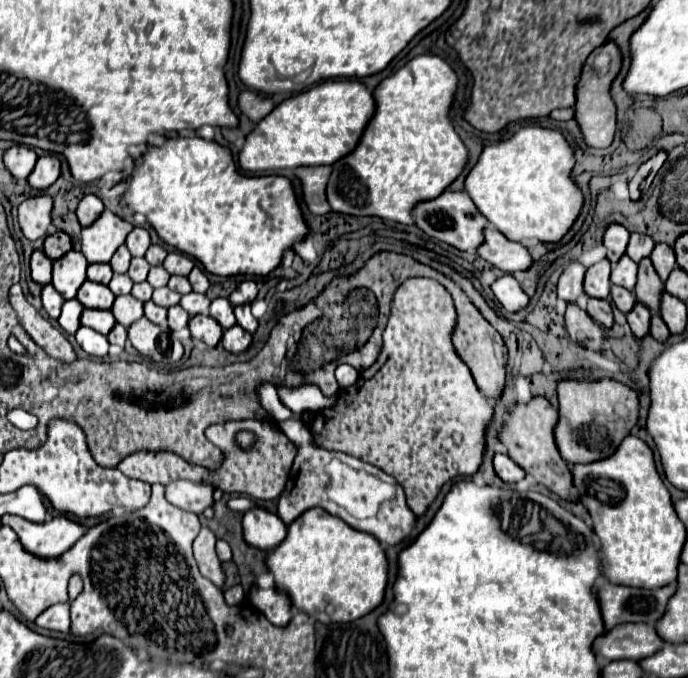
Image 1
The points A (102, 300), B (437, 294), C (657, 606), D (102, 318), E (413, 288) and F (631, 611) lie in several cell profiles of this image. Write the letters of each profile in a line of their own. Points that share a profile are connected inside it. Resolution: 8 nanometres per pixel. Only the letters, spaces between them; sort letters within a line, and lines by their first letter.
A
B E
C F
D

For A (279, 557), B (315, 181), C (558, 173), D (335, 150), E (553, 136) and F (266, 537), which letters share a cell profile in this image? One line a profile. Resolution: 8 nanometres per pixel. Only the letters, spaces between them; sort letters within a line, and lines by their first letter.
A
B
C E
D
F

